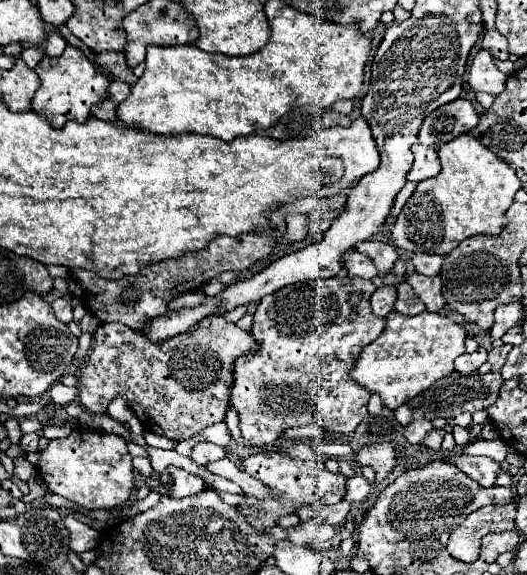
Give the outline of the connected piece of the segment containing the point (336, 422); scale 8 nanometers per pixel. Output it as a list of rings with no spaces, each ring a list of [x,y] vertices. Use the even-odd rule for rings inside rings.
[[[353,276],[299,282],[265,296],[257,304],[257,310],[253,314],[251,336],[259,344],[259,350],[255,354],[237,358],[233,366],[233,386],[229,398],[229,406],[237,410],[239,428],[247,444],[269,446],[275,444],[275,440],[285,430],[309,424],[321,424],[327,426],[331,432],[351,434],[367,416],[367,402],[371,394],[363,392],[363,388],[359,388],[351,380],[349,372],[353,370],[353,364],[363,352],[363,348],[383,332],[385,318],[373,316],[369,306],[371,292],[363,292],[363,302],[359,306],[351,306],[347,302],[349,294],[341,284],[361,286],[361,282],[365,280]],[[351,312],[357,312],[357,316],[351,318]]]

